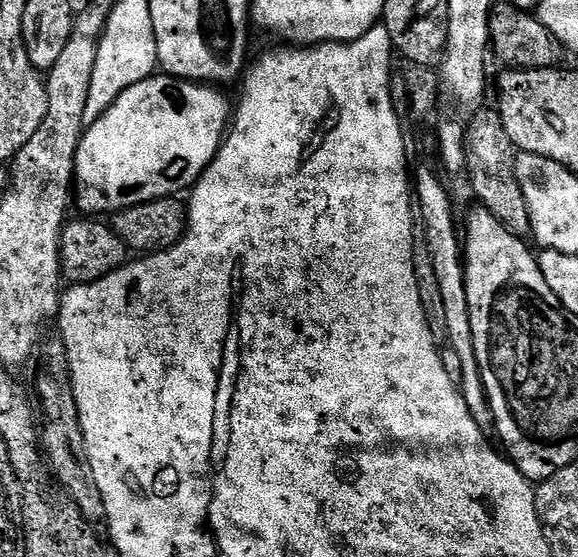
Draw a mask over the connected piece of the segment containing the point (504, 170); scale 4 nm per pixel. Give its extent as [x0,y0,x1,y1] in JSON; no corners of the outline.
[465,108,531,239]

